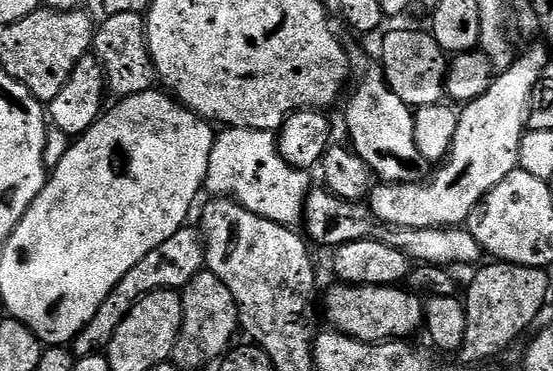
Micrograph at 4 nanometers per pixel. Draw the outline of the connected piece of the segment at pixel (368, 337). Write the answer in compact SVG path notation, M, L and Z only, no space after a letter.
M335 284L327 294L325 306L334 329L369 343L380 343L382 338L409 336L424 323L422 299L406 289L392 285Z

